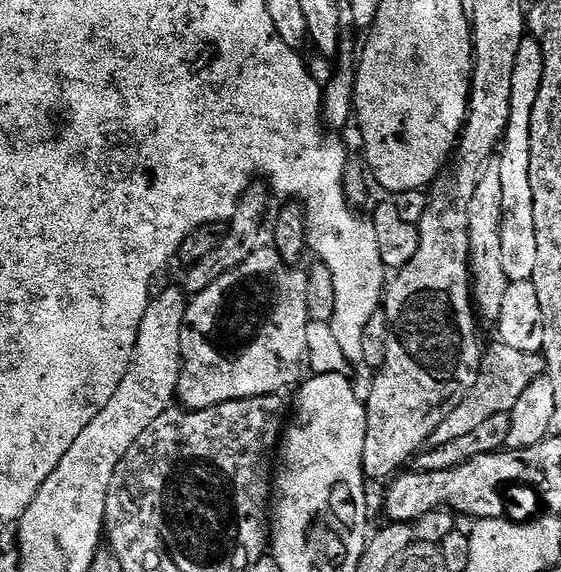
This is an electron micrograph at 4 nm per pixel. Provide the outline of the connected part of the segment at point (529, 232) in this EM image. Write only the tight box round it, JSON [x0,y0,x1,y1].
[495,36,543,282]

